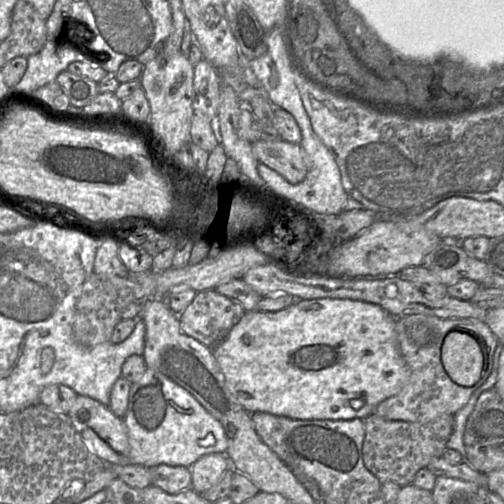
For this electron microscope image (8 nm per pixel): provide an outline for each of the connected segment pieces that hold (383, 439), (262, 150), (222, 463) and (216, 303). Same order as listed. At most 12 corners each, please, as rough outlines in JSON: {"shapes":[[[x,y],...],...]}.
{"shapes":[[[454,415],[364,419],[363,463],[383,484],[413,483],[447,449]],[[259,139],[260,163],[293,184],[308,172],[299,144]],[[225,453],[200,457],[191,467],[191,488],[202,494],[230,467]],[[208,289],[179,315],[185,334],[212,349],[245,313]]]}

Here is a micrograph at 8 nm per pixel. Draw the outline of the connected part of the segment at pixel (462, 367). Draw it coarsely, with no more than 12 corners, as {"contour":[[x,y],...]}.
{"contour":[[450,331],[441,362],[456,384],[470,387],[483,375],[479,340]]}

